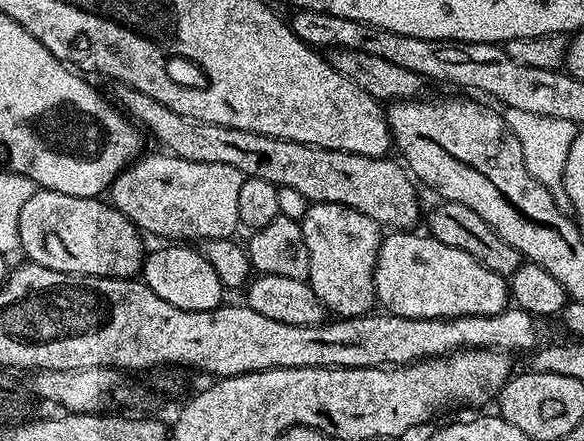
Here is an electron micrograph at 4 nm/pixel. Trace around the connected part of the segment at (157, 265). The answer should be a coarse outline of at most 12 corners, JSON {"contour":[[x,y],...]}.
{"contour":[[194,245],[145,256],[141,282],[168,305],[215,311],[224,288]]}

